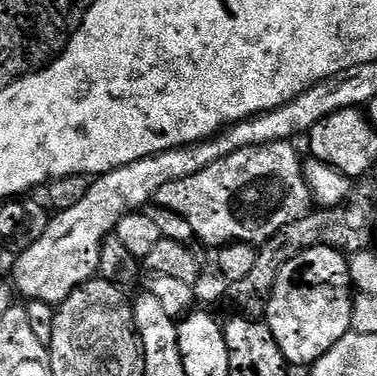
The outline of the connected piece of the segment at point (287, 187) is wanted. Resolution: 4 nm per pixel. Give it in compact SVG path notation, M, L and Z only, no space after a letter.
M292 141L272 142L229 154L195 176L171 180L163 184L155 199L156 205L178 213L191 224L200 241L203 240L207 245L215 246L214 248L226 247L230 243L272 243L275 235L291 224L306 218L315 206L313 194L305 179L302 155L297 155L293 145Z

